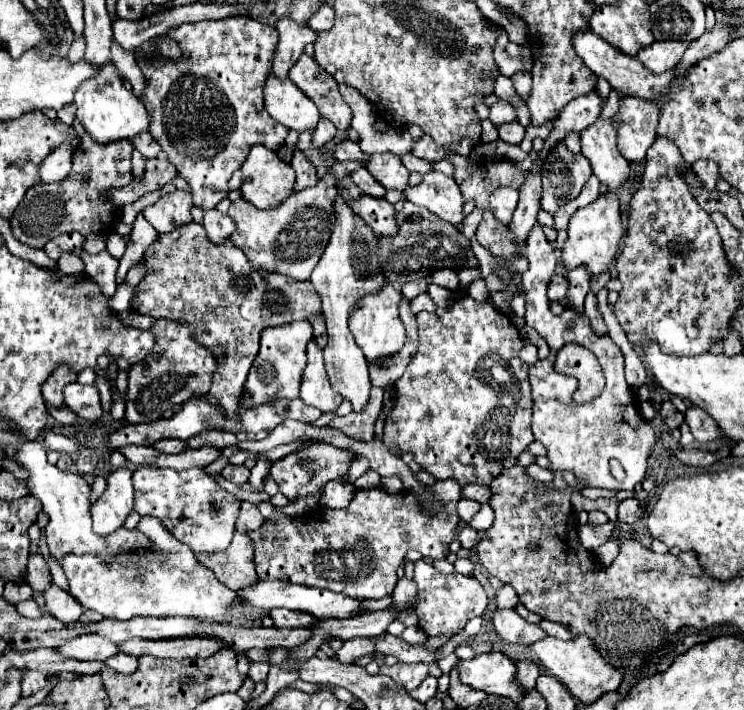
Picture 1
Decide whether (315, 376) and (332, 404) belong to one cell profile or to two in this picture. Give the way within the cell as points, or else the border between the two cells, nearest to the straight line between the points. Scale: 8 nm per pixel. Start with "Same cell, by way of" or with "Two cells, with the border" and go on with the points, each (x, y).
Same cell, by way of (320, 391)

